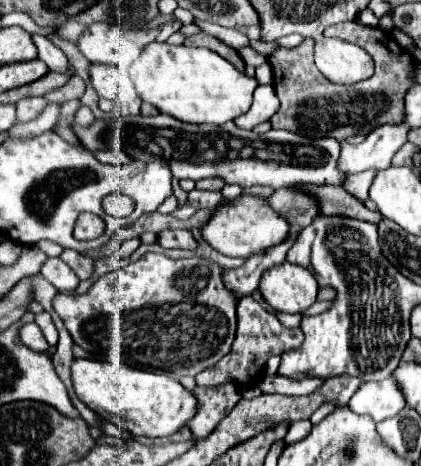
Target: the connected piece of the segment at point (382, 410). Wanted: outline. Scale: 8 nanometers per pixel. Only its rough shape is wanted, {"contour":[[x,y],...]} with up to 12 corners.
{"contour":[[393,379],[363,383],[347,407],[379,423],[405,399]]}

